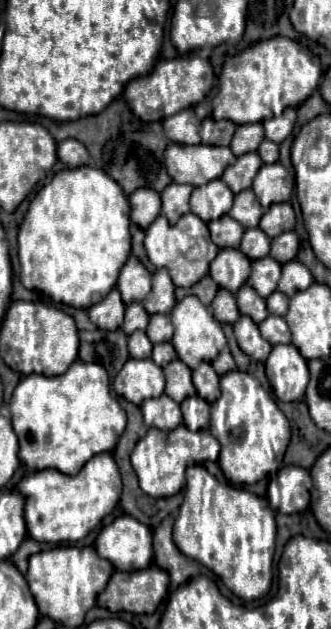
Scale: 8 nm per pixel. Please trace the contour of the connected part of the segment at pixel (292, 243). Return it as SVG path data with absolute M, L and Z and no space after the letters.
M288 231L271 239L271 257L279 263L295 259L300 248L300 240L295 231Z

